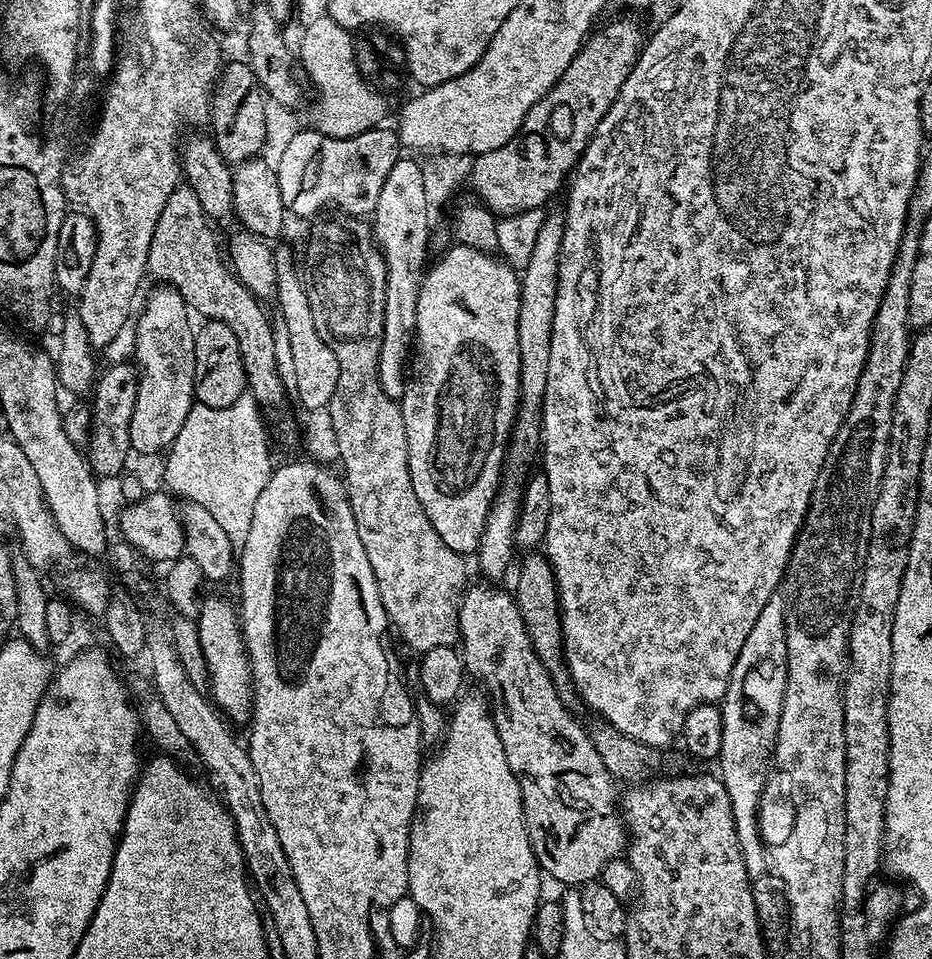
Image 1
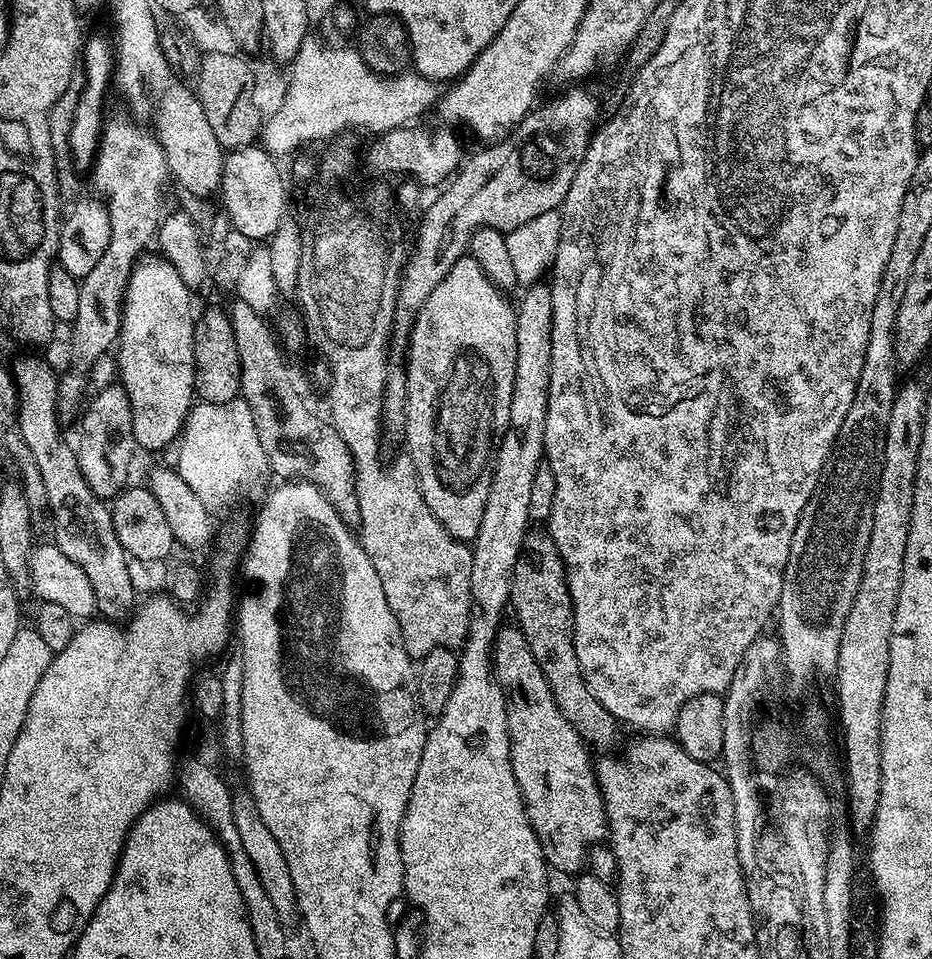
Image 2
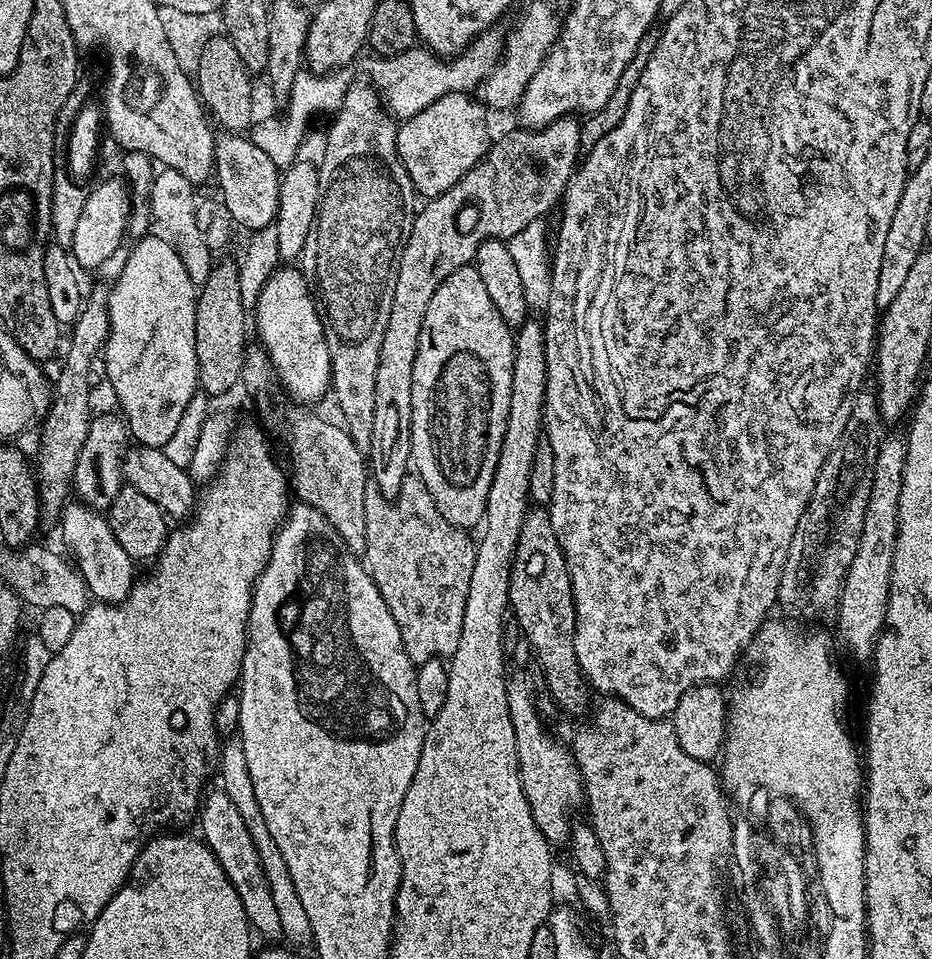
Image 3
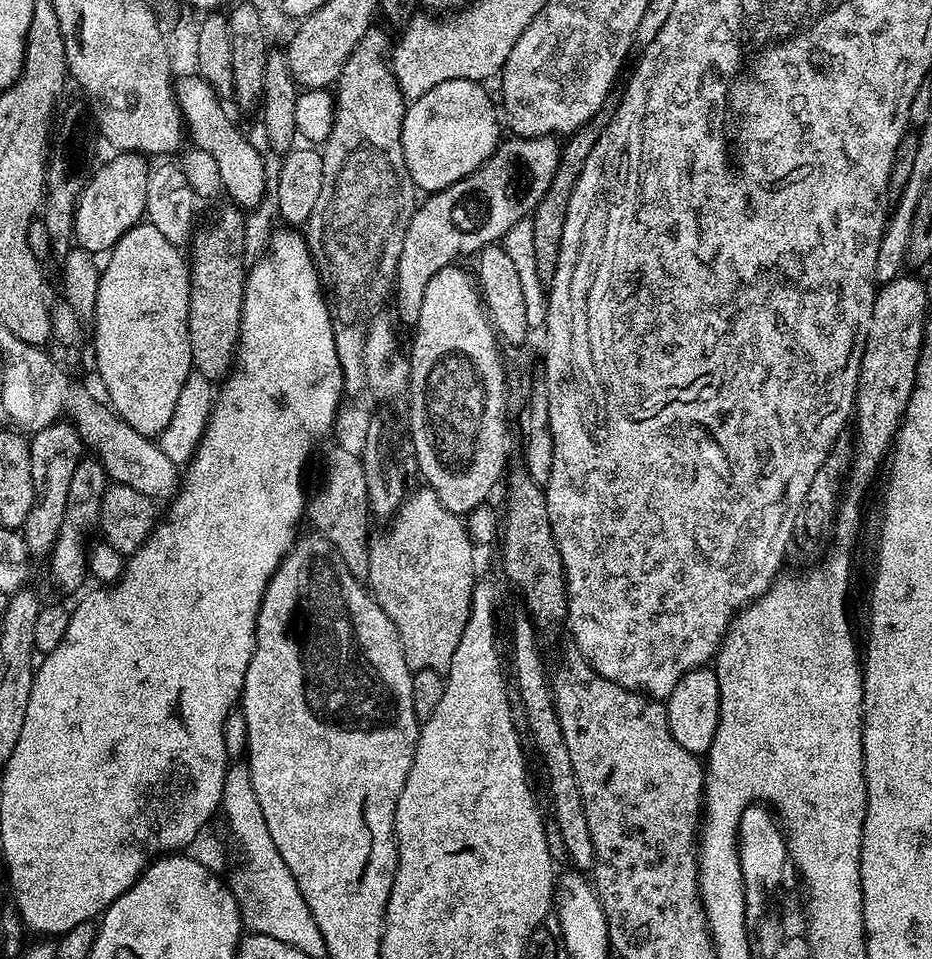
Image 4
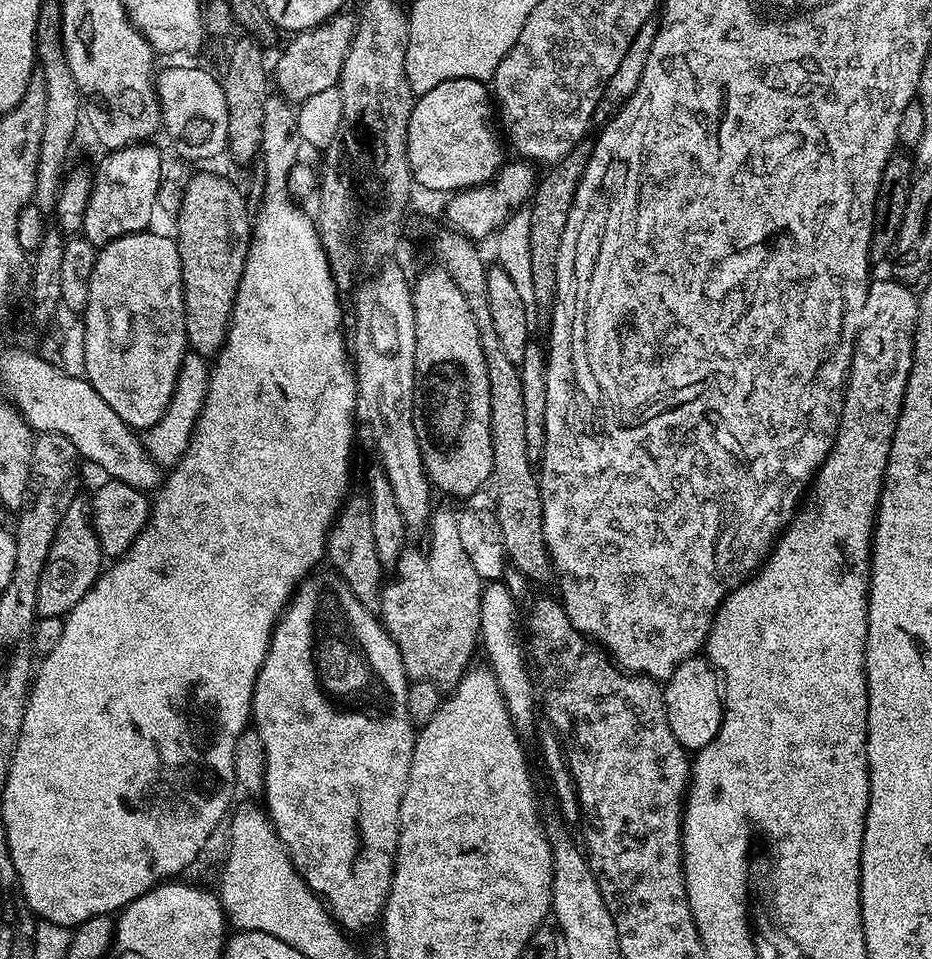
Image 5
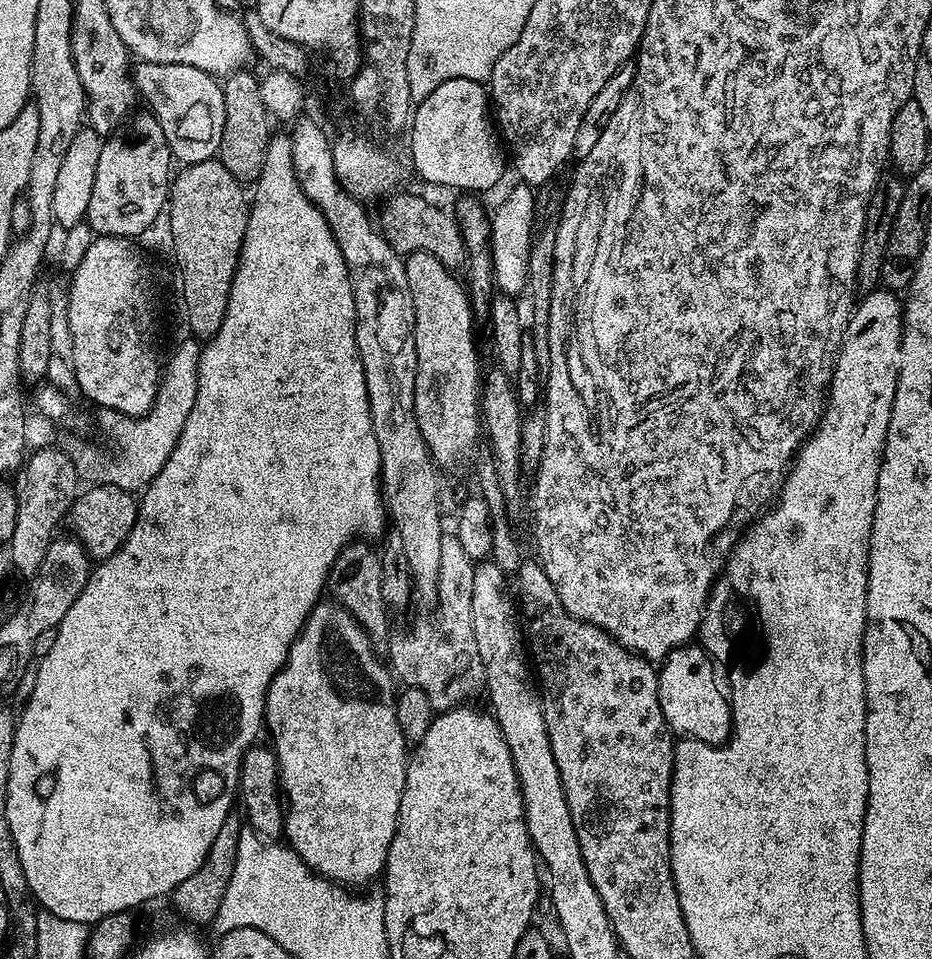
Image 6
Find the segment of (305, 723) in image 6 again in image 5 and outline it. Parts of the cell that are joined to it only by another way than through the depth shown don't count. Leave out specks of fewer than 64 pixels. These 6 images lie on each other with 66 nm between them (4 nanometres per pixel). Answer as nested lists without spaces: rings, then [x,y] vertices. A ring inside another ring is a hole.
[[[321,570],[313,571],[301,580],[300,587],[293,592],[292,599],[288,601],[287,608],[280,613],[280,619],[276,621],[276,626],[272,630],[272,641],[268,644],[268,653],[262,662],[262,666],[258,670],[258,678],[252,687],[252,714],[250,717],[250,724],[251,727],[256,730],[258,737],[261,738],[262,750],[265,752],[265,776],[262,804],[266,809],[268,819],[271,820],[274,830],[278,834],[278,838],[284,844],[284,849],[288,851],[288,857],[291,858],[296,872],[299,876],[304,878],[306,886],[310,886],[312,893],[314,893],[317,898],[324,901],[328,911],[332,913],[332,919],[344,929],[345,933],[353,934],[352,932],[360,932],[363,928],[370,927],[375,920],[377,923],[377,921],[381,919],[384,911],[384,904],[388,901],[388,894],[392,890],[392,871],[396,865],[396,843],[400,837],[400,807],[402,806],[402,794],[406,790],[406,782],[410,778],[410,762],[414,758],[417,729],[413,725],[410,714],[408,713],[408,707],[406,706],[410,681],[408,675],[404,672],[402,654],[398,650],[394,638],[390,638],[390,634],[384,629],[379,615],[377,615],[369,605],[358,602],[358,598],[354,598],[354,590],[350,590],[350,586],[346,586],[346,582],[340,577],[340,573],[331,570],[325,570],[325,572],[320,571]]]

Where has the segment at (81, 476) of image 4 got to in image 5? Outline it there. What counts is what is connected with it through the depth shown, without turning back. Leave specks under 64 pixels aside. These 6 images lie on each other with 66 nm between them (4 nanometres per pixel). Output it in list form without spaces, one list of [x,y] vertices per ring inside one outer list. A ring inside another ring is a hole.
[[[77,498],[70,502],[66,514],[62,514],[62,522],[58,522],[50,554],[46,554],[46,566],[38,578],[37,617],[67,616],[75,604],[82,602],[86,590],[96,585],[102,571],[100,560],[102,561],[100,539],[96,536],[96,527],[92,524],[92,505],[87,499]]]

